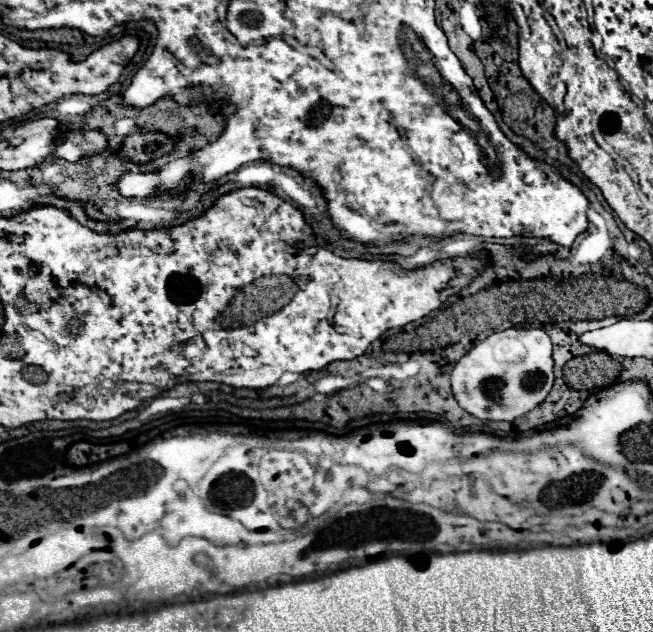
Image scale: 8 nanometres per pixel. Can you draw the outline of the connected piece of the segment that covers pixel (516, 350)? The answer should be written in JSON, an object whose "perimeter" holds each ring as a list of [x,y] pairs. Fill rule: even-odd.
{"perimeter":[[[509,328],[477,342],[453,368],[453,396],[479,420],[513,422],[539,406],[553,386],[551,340],[539,328]]]}

